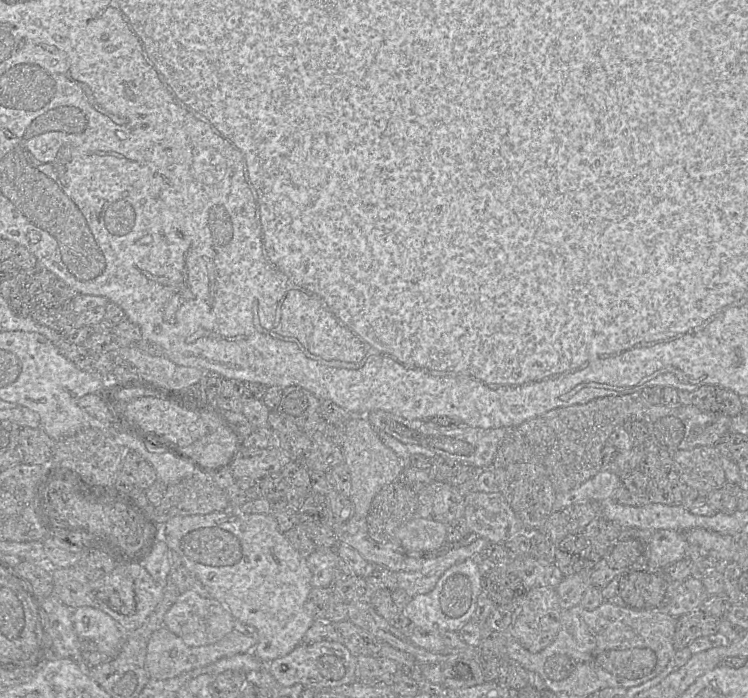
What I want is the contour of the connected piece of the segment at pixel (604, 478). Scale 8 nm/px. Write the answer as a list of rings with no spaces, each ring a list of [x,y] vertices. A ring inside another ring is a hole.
[[[604,468],[578,487],[566,492],[557,492],[554,509],[563,509],[583,501],[603,501],[611,499],[613,493],[621,485],[621,474],[612,469]]]

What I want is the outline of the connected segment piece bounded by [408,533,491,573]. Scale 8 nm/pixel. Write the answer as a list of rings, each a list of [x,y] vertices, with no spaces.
[[[470,533],[467,537],[456,542],[445,542],[439,549],[434,552],[425,553],[424,556],[408,556],[408,557],[424,557],[423,567],[419,571],[408,571],[416,573],[444,573],[448,568],[455,564],[468,559],[477,559],[483,555],[483,551],[491,544],[489,540],[475,533]]]

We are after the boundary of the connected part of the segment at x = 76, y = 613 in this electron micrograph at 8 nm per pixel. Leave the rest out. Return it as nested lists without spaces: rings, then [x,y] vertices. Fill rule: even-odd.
[[[94,606],[72,610],[74,629],[80,640],[93,641],[98,650],[117,655],[126,640],[126,631],[108,614]]]

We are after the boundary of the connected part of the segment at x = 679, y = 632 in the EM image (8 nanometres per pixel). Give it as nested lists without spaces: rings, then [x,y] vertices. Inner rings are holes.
[[[701,609],[677,618],[674,634],[674,648],[681,650],[701,637],[709,637],[718,632],[720,619],[709,616]]]

